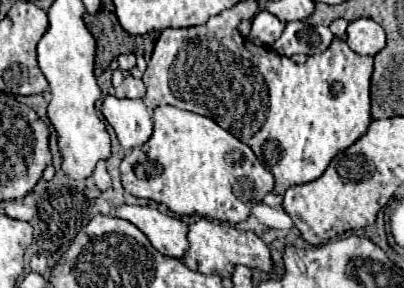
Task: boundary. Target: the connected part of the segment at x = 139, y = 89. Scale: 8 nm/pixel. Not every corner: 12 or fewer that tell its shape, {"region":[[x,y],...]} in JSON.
{"region":[[127,76],[117,98],[143,98],[145,86],[141,80]]}

